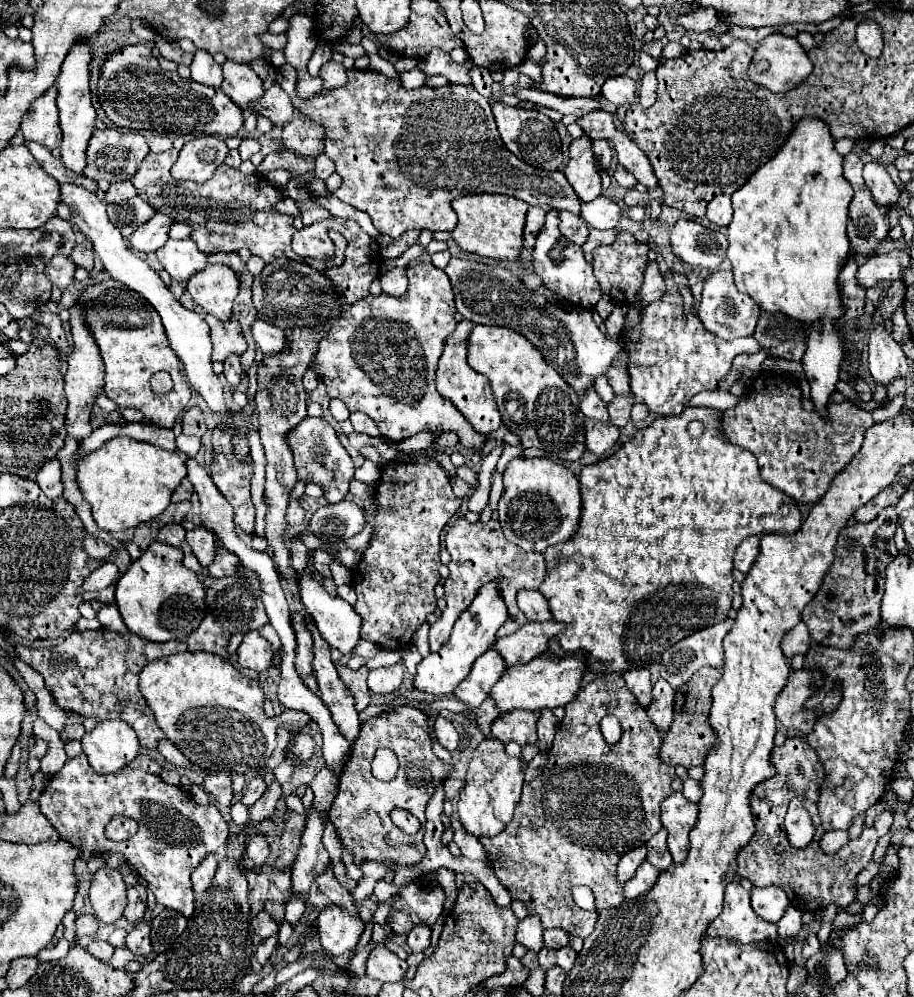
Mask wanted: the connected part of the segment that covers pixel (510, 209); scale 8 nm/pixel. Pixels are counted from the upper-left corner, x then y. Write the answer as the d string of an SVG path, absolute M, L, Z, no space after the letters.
M494 193L480 195L460 195L452 201L452 209L458 215L458 225L452 231L452 239L462 251L470 251L490 259L514 261L522 249L522 229L526 221L528 203L516 197L504 197Z

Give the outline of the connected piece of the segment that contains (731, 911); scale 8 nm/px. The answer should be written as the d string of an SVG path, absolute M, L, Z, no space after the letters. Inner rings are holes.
M732 881L726 885L724 909L708 925L706 937L726 937L740 943L754 943L764 939L776 941L776 925L756 917L754 909L750 907L750 891Z

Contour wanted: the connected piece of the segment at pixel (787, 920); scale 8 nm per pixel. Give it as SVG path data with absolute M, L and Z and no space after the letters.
M788 907L784 911L784 917L778 921L778 933L780 937L788 937L788 935L796 935L802 929L802 915L804 911L796 909L796 907Z

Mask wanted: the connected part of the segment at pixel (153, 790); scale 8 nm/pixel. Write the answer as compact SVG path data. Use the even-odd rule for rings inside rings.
M82 755L68 759L64 767L50 775L48 787L40 793L40 809L56 827L60 837L80 851L122 853L128 865L150 883L156 903L178 911L184 917L194 913L194 893L190 875L208 853L226 845L230 827L216 805L198 805L192 795L164 783L158 775L124 767L114 775L98 775ZM114 815L138 821L138 831L126 841L110 841L104 833Z

